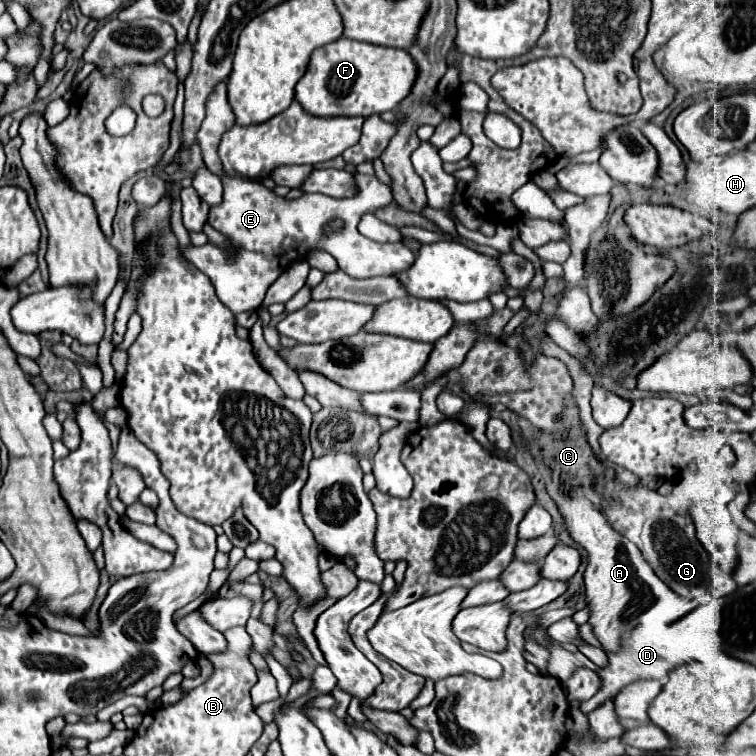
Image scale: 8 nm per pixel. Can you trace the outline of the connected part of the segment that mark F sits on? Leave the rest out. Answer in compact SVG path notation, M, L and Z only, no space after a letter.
M339 38L311 54L309 68L295 88L295 98L315 116L345 114L367 118L397 108L411 94L415 78L417 64L405 50Z

